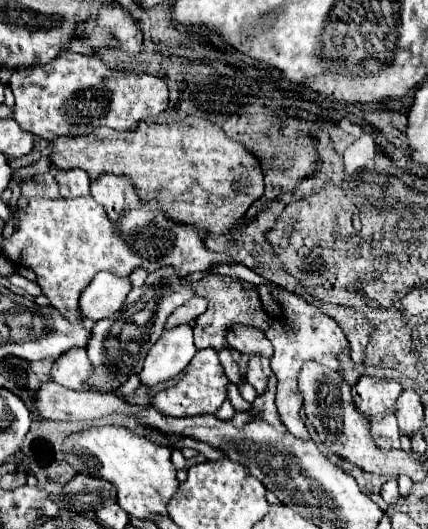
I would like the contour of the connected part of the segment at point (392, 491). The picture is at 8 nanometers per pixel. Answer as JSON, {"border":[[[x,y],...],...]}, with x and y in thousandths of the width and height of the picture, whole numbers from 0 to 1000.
{"border":[[[911,905],[911,909],[902,909],[902,913],[893,917],[893,928],[888,928],[888,936],[893,936],[893,943],[897,943],[907,955],[925,951],[925,947],[930,947],[930,913],[925,913],[925,905]]]}

